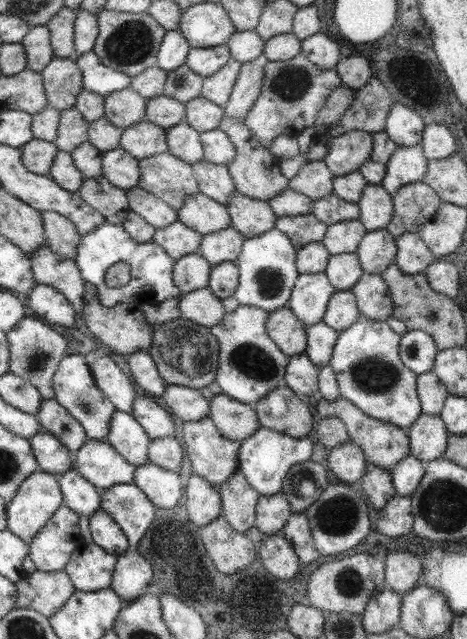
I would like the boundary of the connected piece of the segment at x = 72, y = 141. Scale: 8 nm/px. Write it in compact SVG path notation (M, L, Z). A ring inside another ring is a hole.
M77 107L61 112L59 136L55 144L60 150L72 153L80 144L89 141L89 122Z

